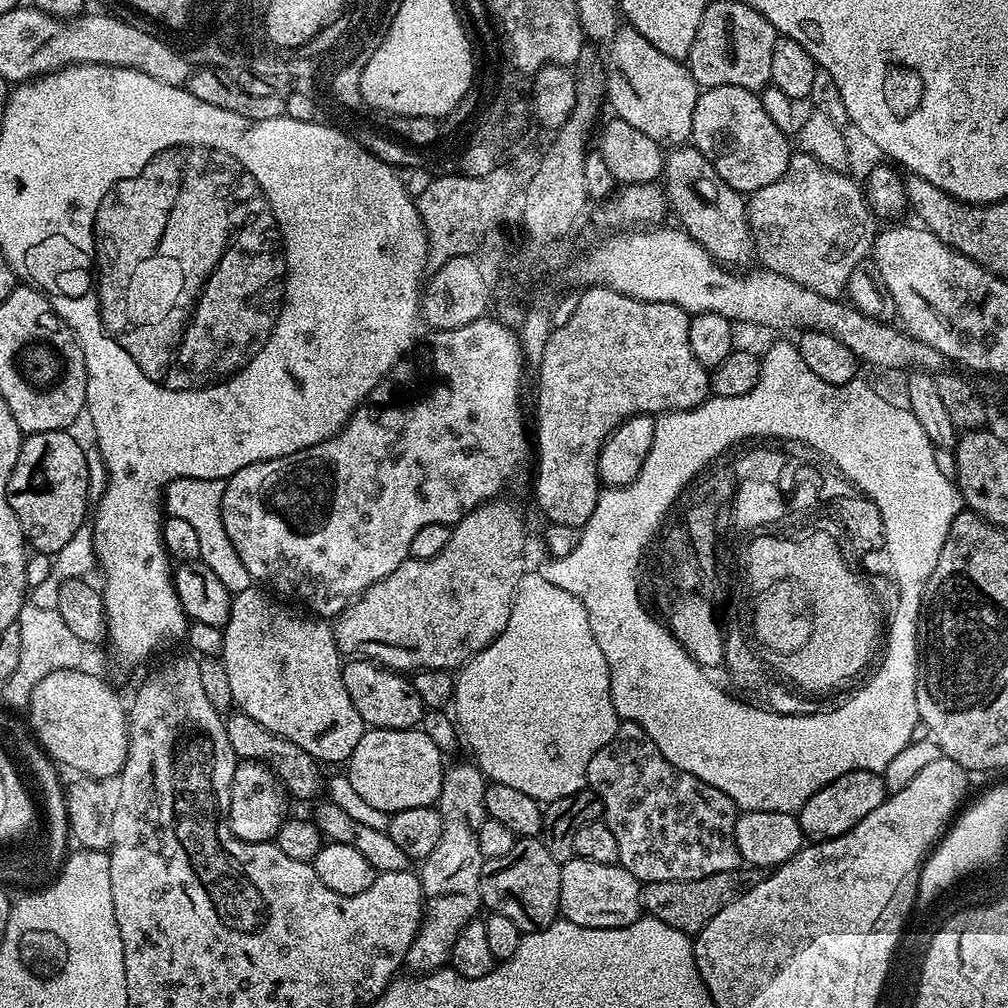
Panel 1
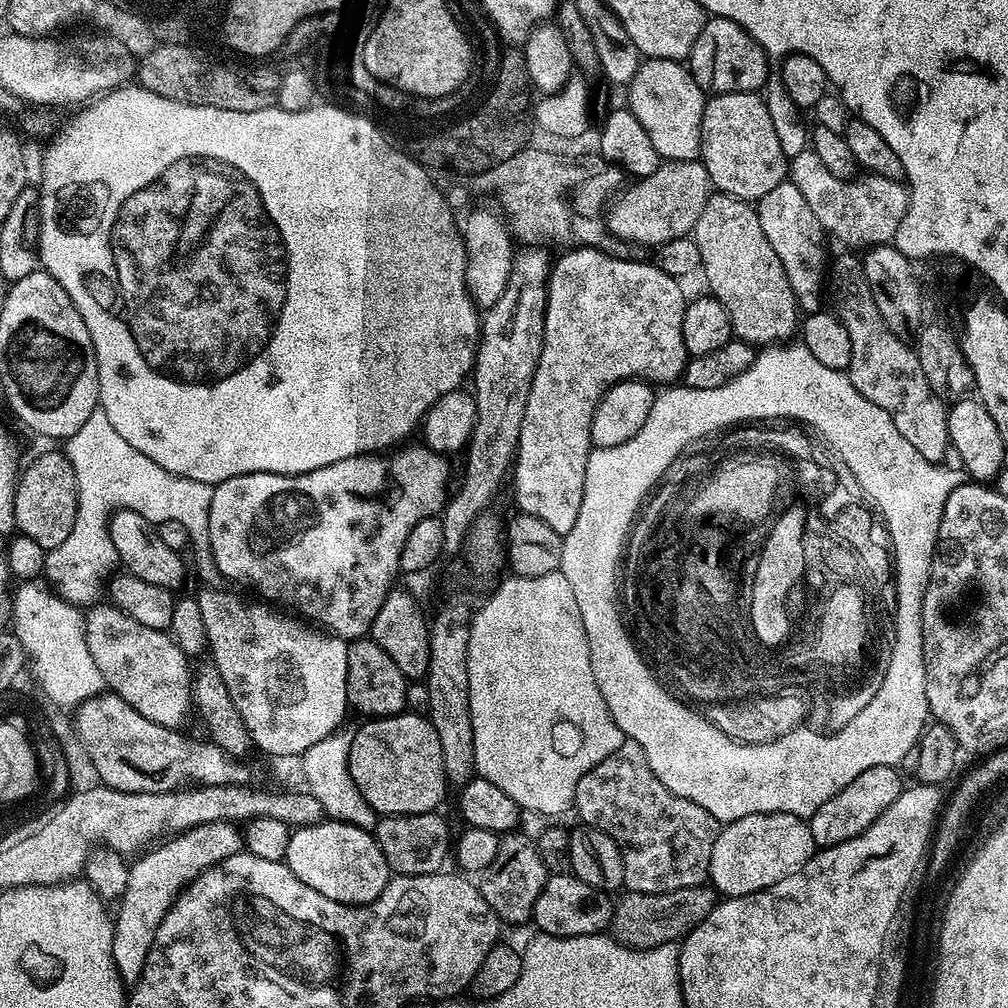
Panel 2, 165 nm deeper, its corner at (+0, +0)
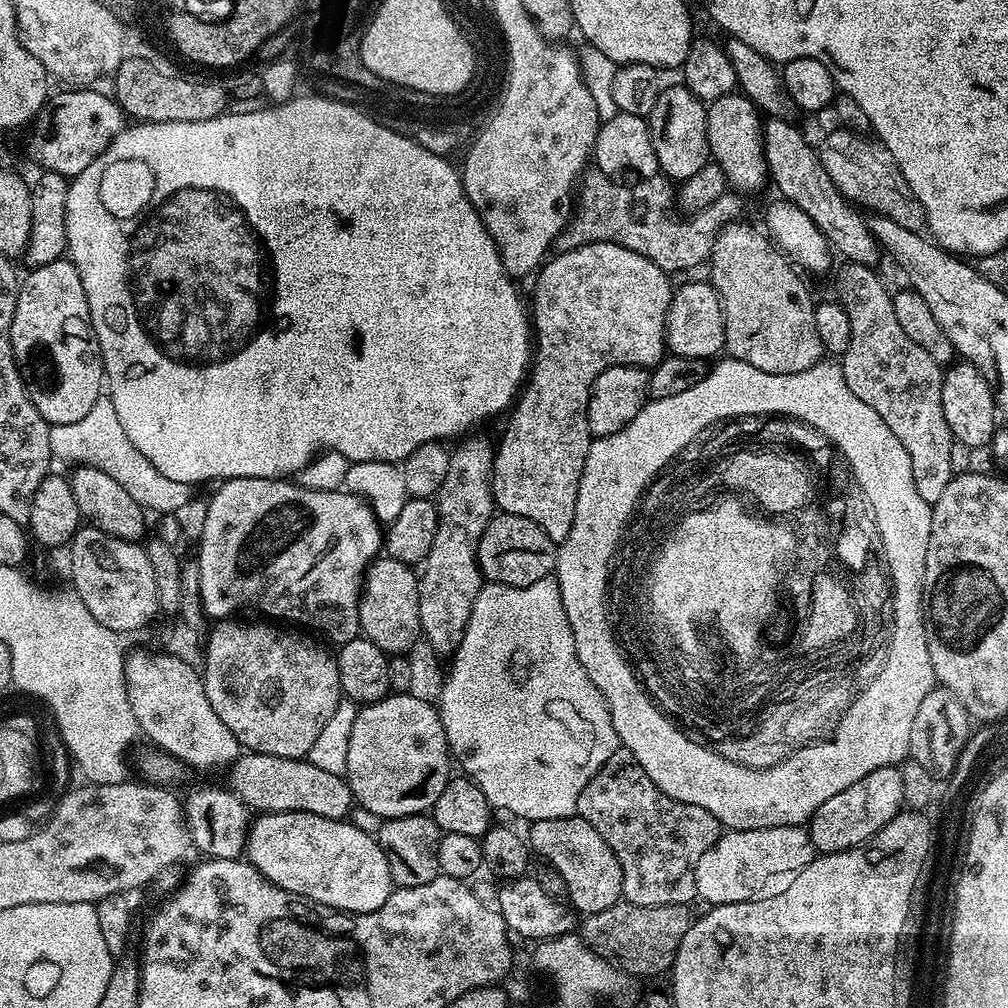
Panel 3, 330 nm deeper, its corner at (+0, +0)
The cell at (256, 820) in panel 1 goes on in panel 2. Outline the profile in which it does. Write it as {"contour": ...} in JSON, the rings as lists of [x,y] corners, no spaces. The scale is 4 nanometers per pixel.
{"contour":[[[219,820],[175,833],[136,858],[141,860],[131,861],[125,892],[118,899],[120,909],[114,912],[112,922],[114,962],[125,985],[131,986],[138,982],[142,966],[150,954],[150,946],[154,946],[158,926],[162,918],[166,918],[166,914],[172,909],[172,903],[179,898],[180,893],[208,868],[238,854],[243,848],[241,829],[233,821]]]}

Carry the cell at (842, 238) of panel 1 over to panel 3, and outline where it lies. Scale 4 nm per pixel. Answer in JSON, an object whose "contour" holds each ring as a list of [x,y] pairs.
{"contour":[[[843,126],[837,132],[827,133],[824,141],[818,144],[820,161],[826,174],[830,174],[839,192],[861,209],[869,208],[869,213],[892,218],[898,222],[898,226],[911,232],[920,232],[925,227],[922,202],[918,202],[906,178],[902,178],[902,170],[898,170],[894,158],[884,145],[875,138],[868,138]]]}

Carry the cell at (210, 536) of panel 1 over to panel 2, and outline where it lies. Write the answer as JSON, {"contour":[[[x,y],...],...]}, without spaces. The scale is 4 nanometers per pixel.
{"contour":[[[99,406],[92,411],[90,418],[86,418],[86,422],[82,422],[82,427],[79,428],[73,436],[68,437],[66,441],[66,455],[70,462],[70,466],[74,470],[74,478],[76,479],[76,517],[74,518],[74,526],[70,529],[70,534],[66,538],[66,542],[62,542],[62,546],[58,546],[57,548],[47,549],[44,557],[44,571],[42,573],[43,579],[47,581],[51,591],[55,592],[57,596],[60,596],[66,602],[70,602],[77,606],[92,606],[101,599],[102,584],[100,588],[100,579],[104,576],[104,568],[108,568],[111,564],[114,564],[114,553],[112,551],[112,543],[110,542],[110,534],[108,533],[108,518],[118,508],[134,510],[138,514],[142,514],[142,518],[149,520],[153,526],[161,524],[162,522],[179,522],[181,526],[186,526],[186,534],[190,541],[190,548],[193,548],[193,550],[196,551],[196,568],[200,571],[201,578],[204,579],[203,583],[208,586],[216,586],[221,583],[222,577],[220,571],[216,568],[216,563],[212,561],[210,538],[208,537],[208,527],[210,526],[210,502],[212,501],[213,485],[207,484],[206,482],[198,482],[194,478],[182,478],[181,476],[176,476],[173,472],[168,472],[162,466],[158,466],[158,462],[150,462],[150,458],[146,458],[146,454],[142,454],[142,450],[134,450],[134,446],[130,446],[130,442],[126,442],[122,438],[122,434],[118,434],[114,430],[114,426],[110,426],[110,418],[106,418],[104,409]]]}

